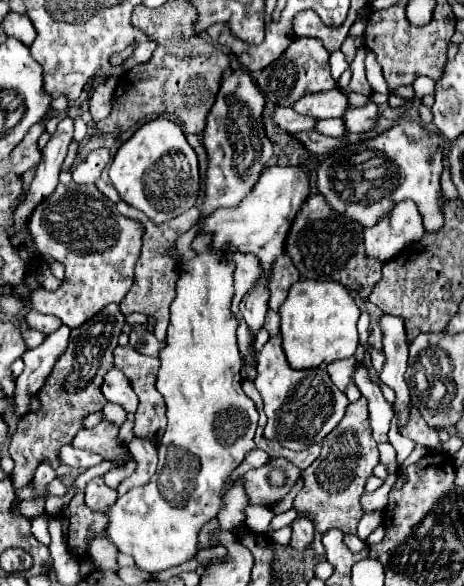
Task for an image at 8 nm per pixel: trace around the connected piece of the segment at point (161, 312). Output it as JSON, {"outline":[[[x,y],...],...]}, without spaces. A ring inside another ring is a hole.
{"outline":[[[190,208],[188,212],[184,212],[182,216],[176,216],[164,224],[154,224],[146,214],[138,214],[138,220],[144,224],[144,246],[142,246],[142,254],[136,262],[136,270],[134,270],[134,284],[130,288],[130,292],[126,294],[126,298],[120,302],[122,312],[128,316],[132,312],[142,312],[148,316],[148,312],[152,312],[152,316],[156,316],[156,326],[154,326],[154,334],[158,340],[166,340],[166,328],[170,322],[170,304],[176,298],[176,282],[180,278],[180,266],[168,256],[168,246],[174,242],[174,238],[178,234],[184,234],[184,230],[188,230],[196,218],[200,218],[200,210],[198,208]]]}

